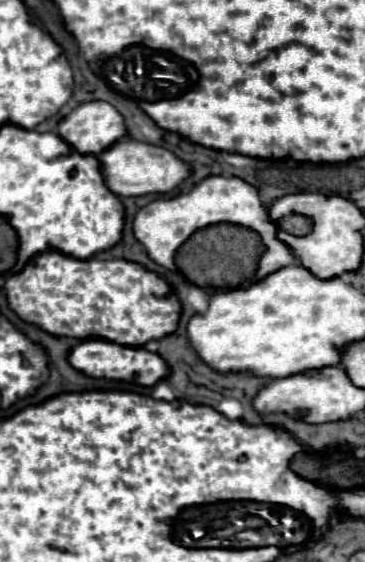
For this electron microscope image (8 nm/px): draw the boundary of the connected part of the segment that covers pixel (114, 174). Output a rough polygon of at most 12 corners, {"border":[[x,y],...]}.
{"border":[[122,138],[100,156],[116,196],[174,190],[188,166]]}

